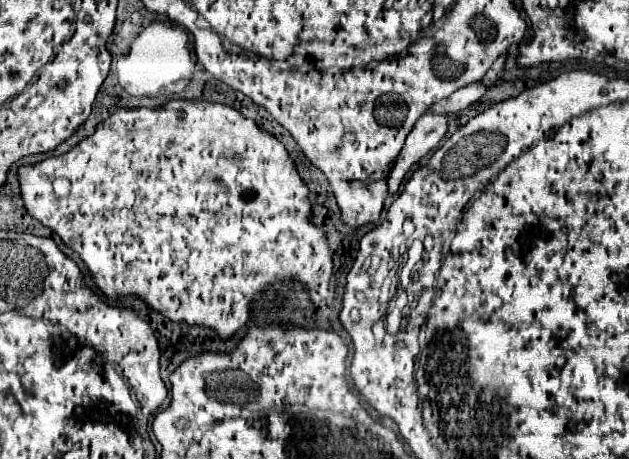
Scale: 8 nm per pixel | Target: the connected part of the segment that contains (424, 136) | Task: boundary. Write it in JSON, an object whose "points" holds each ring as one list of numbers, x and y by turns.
{"points":[[424,114,416,122,416,126,408,134,408,140,404,142,404,148,396,156,394,166,388,174,386,182,388,182,388,192,390,194,398,192,398,186,400,186,402,178,406,176,406,172,412,168,412,164,416,164,424,154,428,154,444,138,446,126,448,126,448,118,446,116,436,116,436,114]]}

